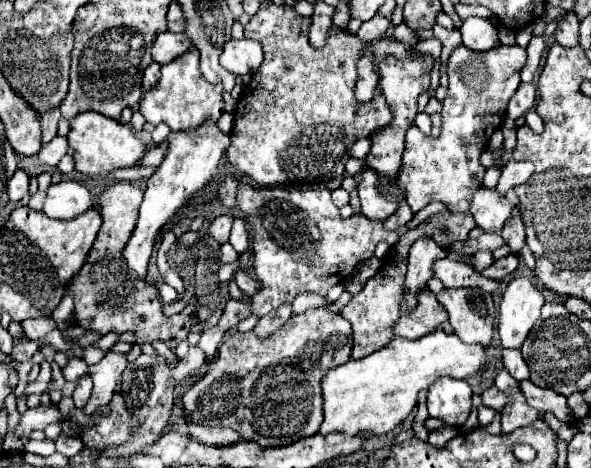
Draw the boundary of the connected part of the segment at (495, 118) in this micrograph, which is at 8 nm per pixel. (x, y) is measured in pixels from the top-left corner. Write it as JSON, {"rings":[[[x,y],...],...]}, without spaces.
{"rings":[[[464,45],[456,47],[448,59],[448,95],[444,99],[444,111],[442,111],[442,131],[438,137],[424,135],[416,125],[408,129],[406,133],[406,151],[402,157],[402,169],[400,169],[400,187],[406,191],[406,203],[414,213],[418,213],[422,207],[426,207],[432,201],[440,201],[448,207],[450,213],[468,213],[472,195],[482,185],[486,167],[480,163],[480,155],[488,147],[490,135],[502,125],[506,119],[506,105],[520,83],[516,83],[516,75],[526,63],[526,49],[514,45],[514,47],[494,47],[486,53],[476,53],[472,49],[466,49]]]}

